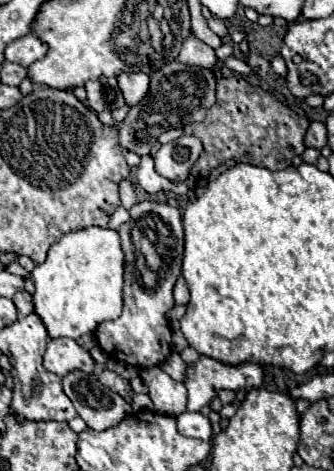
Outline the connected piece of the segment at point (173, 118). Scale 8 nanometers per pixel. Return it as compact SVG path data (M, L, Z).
M171 61L165 67L153 71L151 89L147 97L143 97L143 101L133 105L125 121L119 123L119 143L127 151L133 151L137 155L149 155L153 143L163 131L171 127L181 129L187 123L203 121L207 109L213 103L215 103L215 73L203 67Z

